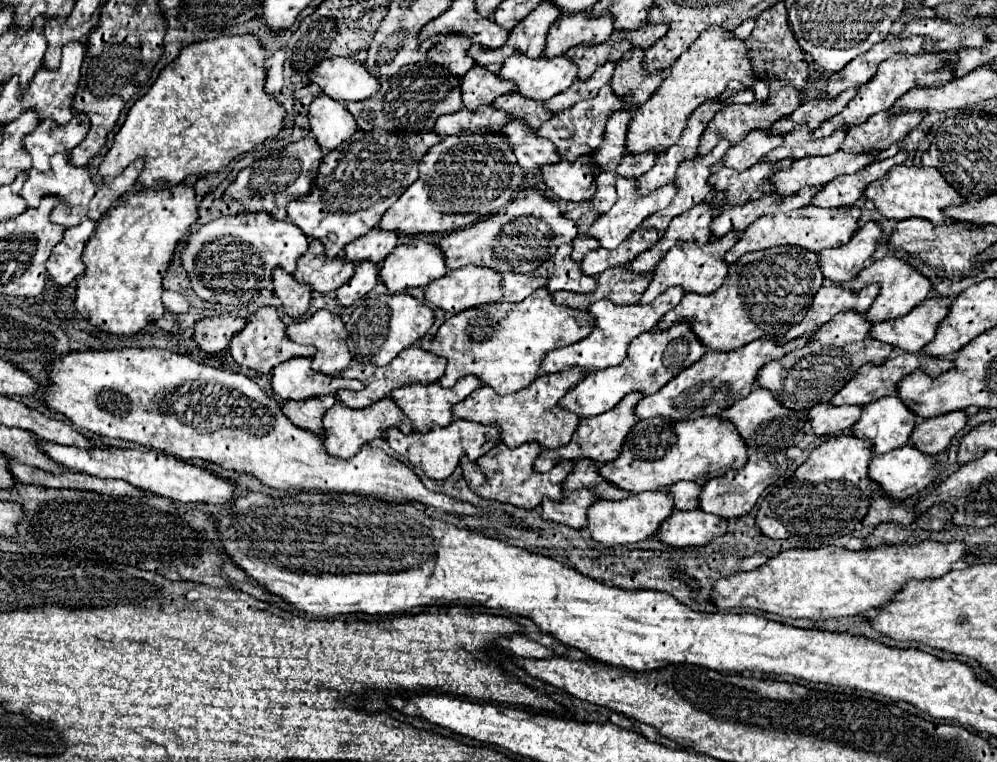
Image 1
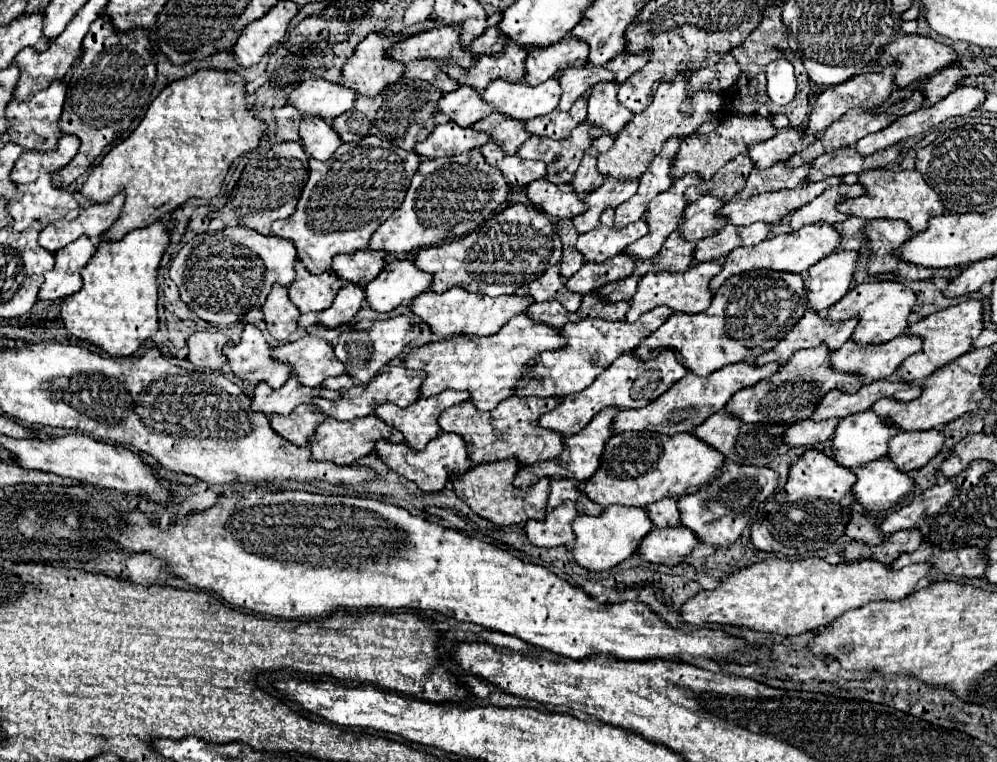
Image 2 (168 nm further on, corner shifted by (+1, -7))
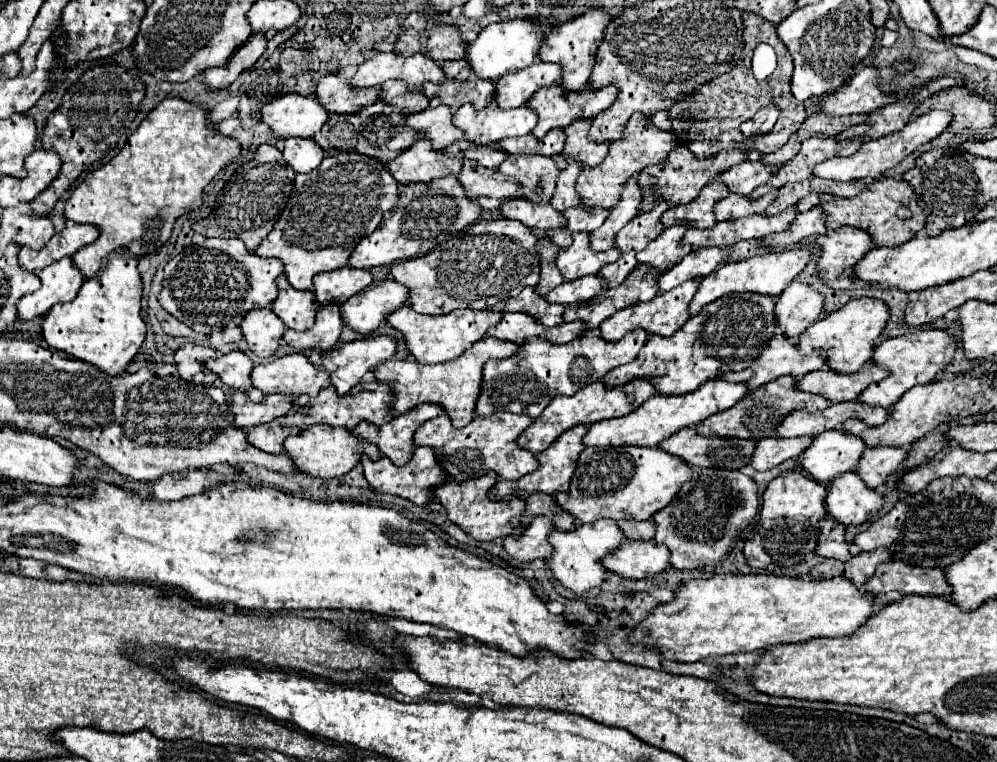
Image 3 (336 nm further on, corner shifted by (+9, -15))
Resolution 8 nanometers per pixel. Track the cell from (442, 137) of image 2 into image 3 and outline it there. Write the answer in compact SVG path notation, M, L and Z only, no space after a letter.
M428 139L416 141L410 149L402 151L396 159L392 159L386 169L400 185L410 183L430 183L438 177L458 175L464 159L448 157L444 151L432 151Z

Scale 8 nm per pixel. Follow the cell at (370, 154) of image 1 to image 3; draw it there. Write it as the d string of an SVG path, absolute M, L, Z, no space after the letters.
M354 151L340 153L338 157L324 157L320 167L306 175L296 175L294 189L290 193L290 199L280 213L274 229L262 239L260 247L256 249L256 255L260 257L276 257L284 263L284 275L288 283L294 289L310 291L312 289L312 277L322 271L334 271L346 265L350 253L354 247L370 235L382 221L382 215L390 211L398 201L398 187L392 175L384 171L384 163L376 159L368 159L366 155L356 155Z

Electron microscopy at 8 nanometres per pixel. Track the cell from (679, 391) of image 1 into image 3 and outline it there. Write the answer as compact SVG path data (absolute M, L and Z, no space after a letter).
M720 379L706 381L696 391L676 397L666 395L654 395L648 401L644 401L636 411L630 415L618 417L618 419L606 419L600 423L592 423L588 427L582 443L586 447L620 447L620 445L636 445L636 447L654 447L660 441L668 439L676 431L684 427L692 427L704 419L708 419L714 413L730 409L734 403L738 403L744 395L748 395L748 389L742 383L726 383Z

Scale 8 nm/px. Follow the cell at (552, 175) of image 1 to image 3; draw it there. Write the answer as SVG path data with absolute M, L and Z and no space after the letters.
M512 199L500 207L500 213L506 219L516 219L530 229L542 229L542 231L558 229L564 227L564 223L568 223L562 213L552 209L550 203L536 205L528 199Z

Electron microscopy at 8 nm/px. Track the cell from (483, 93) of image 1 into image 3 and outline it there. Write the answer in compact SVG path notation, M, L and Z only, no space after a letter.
M428 107L422 113L408 115L406 125L414 131L420 131L432 143L434 151L442 151L460 139L460 131L452 127L450 107Z

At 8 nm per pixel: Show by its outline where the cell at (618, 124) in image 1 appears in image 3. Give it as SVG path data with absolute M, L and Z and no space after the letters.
M570 163L560 175L558 175L558 181L556 181L556 191L550 199L550 205L556 209L556 211L564 211L568 207L576 207L580 205L580 201L576 199L576 189L574 189L574 183L580 175L582 167L580 163Z

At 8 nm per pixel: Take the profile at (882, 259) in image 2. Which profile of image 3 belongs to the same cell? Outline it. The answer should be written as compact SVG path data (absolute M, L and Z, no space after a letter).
M840 227L832 233L808 239L806 243L814 243L820 247L820 257L816 267L820 271L820 279L832 289L860 289L862 283L848 275L848 267L858 263L870 249L872 239L854 227Z

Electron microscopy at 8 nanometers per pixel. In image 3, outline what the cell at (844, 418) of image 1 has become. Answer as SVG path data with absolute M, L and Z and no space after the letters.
M770 437L770 439L760 439L756 441L756 449L752 453L750 465L754 471L766 471L776 465L780 465L786 459L794 459L812 443L812 437Z

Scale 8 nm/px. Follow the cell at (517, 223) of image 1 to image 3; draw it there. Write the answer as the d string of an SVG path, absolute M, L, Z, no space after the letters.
M512 219L480 221L426 255L394 263L388 273L408 287L408 305L416 313L448 315L454 309L490 309L540 281L540 255L534 245L534 233L522 223Z

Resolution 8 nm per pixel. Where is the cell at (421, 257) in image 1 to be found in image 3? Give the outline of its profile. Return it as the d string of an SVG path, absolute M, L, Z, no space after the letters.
M392 279L378 281L360 293L352 295L342 307L342 321L348 329L370 335L378 329L378 325L394 313L398 307L402 307L408 299L408 289Z

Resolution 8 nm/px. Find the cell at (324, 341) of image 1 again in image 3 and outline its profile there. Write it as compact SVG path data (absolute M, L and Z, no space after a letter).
M292 353L252 369L252 385L262 393L310 395L316 397L320 389L328 387L328 373L314 367L304 355Z

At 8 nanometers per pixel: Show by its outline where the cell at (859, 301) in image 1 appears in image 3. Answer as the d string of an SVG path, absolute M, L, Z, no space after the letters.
M776 333L768 341L768 347L764 347L764 351L760 351L760 355L744 371L730 373L730 375L716 375L716 379L730 381L730 383L744 383L748 391L754 391L760 385L770 383L778 377L790 375L792 379L800 379L806 373L820 371L824 367L826 365L820 359L820 355L812 353L804 357L796 351L796 345L790 339Z

